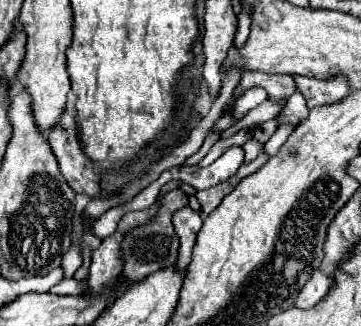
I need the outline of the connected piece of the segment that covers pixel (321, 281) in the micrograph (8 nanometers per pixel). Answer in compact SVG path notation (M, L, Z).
M316 270L300 290L296 298L296 308L314 308L328 294L328 286L330 286L328 282L330 280L320 270Z

